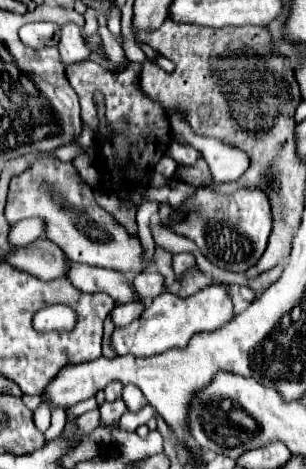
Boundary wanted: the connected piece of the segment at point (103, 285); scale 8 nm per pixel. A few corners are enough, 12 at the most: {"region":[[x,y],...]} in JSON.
{"region":[[68,260],[66,278],[82,292],[106,292],[116,304],[136,300],[116,270]]}

